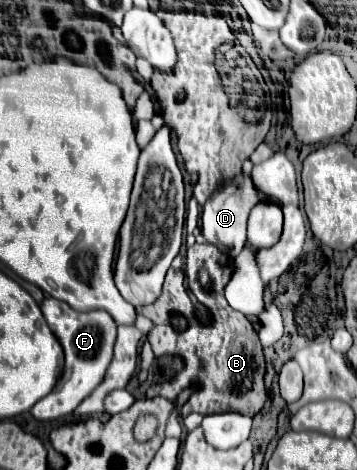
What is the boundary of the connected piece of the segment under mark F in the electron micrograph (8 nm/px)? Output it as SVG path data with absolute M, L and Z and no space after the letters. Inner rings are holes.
M45 297L45 301L41 303L41 311L43 311L47 325L51 327L51 331L55 333L55 337L59 339L59 343L63 347L65 367L63 367L61 379L57 381L53 391L33 405L31 415L39 421L53 421L53 419L71 415L75 411L75 407L101 385L105 371L113 357L117 325L115 325L113 317L103 309L81 313L81 311L75 311L73 307L69 307L65 301L59 301L53 297Z

